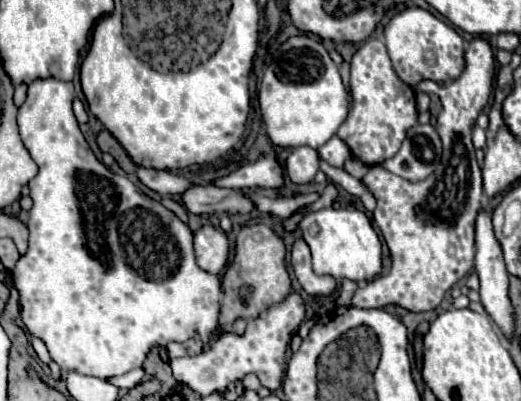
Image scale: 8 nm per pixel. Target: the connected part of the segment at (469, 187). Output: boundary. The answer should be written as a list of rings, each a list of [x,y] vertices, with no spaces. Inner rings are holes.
[[[477,37],[465,51],[465,69],[459,79],[444,86],[429,80],[417,85],[420,92],[437,94],[443,105],[435,125],[443,143],[441,167],[417,183],[377,165],[363,177],[363,183],[367,183],[377,201],[373,219],[389,247],[391,271],[385,277],[369,281],[367,287],[357,289],[351,301],[353,307],[375,309],[399,305],[413,313],[433,311],[445,293],[471,271],[475,257],[475,217],[483,199],[481,167],[471,143],[471,129],[491,97],[493,77],[495,57],[491,43]]]

